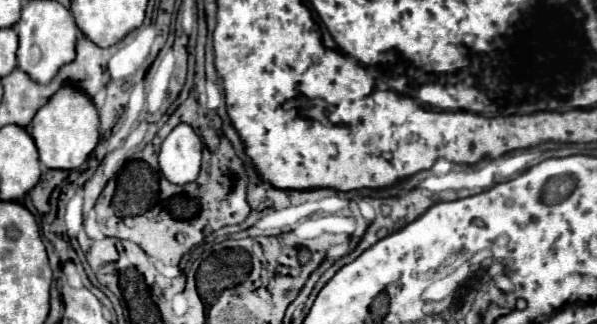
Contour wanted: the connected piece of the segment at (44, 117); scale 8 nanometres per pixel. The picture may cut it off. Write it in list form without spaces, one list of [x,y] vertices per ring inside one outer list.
[[[65,84],[33,118],[31,136],[39,150],[39,160],[51,170],[77,170],[99,142],[99,116],[93,102],[73,86]]]

